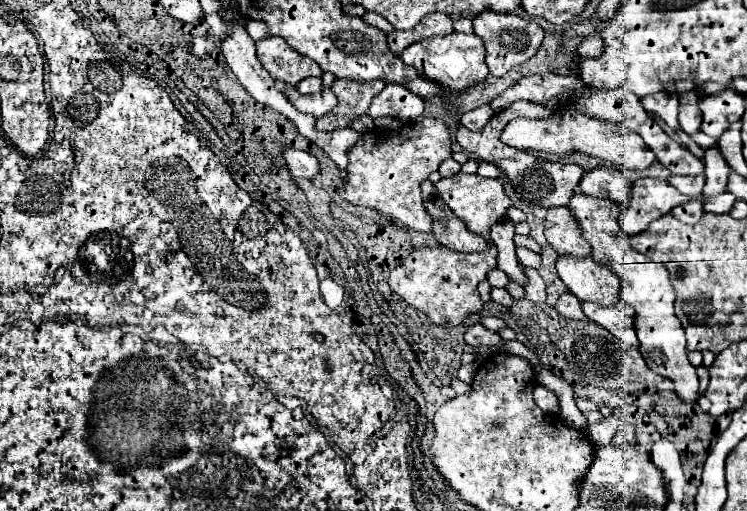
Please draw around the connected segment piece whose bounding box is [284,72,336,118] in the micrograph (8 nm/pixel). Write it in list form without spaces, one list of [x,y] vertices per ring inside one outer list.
[[[324,72],[321,79],[323,79],[322,92],[320,94],[306,94],[306,96],[302,96],[292,84],[284,84],[284,94],[298,112],[312,114],[314,118],[320,118],[336,106],[336,96],[331,91],[331,84],[336,77],[329,72]]]

